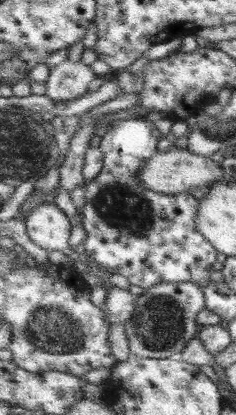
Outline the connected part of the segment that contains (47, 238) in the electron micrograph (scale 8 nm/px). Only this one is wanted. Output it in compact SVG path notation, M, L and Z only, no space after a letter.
M51 201L33 209L25 224L30 240L47 252L63 250L69 256L75 254L69 246L71 220Z

